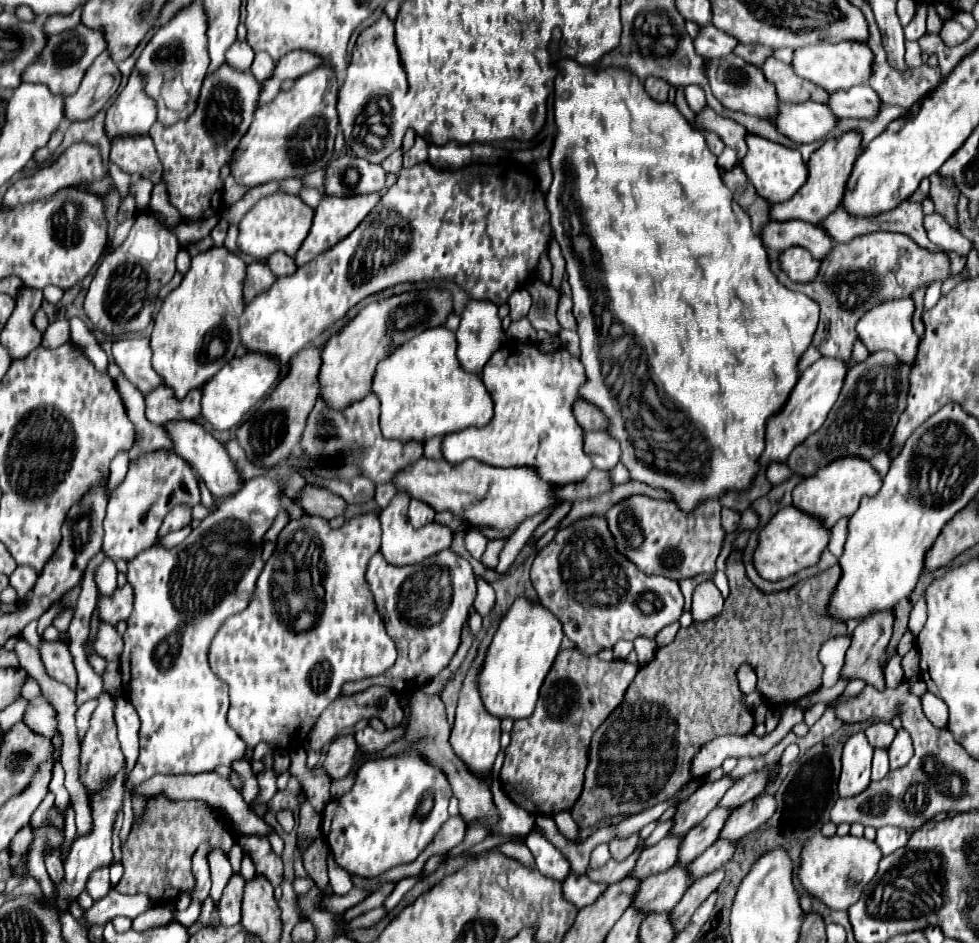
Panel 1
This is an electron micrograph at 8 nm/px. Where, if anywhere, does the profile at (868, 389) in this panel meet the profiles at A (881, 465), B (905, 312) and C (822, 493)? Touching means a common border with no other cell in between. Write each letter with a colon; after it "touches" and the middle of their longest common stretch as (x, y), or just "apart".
A: touches (877, 452)
B: touches (893, 354)
C: touches (836, 460)

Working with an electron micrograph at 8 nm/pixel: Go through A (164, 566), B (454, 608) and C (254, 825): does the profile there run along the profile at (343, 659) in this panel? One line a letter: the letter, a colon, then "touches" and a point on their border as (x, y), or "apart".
A: touches (217, 675)
B: touches (384, 627)
C: apart

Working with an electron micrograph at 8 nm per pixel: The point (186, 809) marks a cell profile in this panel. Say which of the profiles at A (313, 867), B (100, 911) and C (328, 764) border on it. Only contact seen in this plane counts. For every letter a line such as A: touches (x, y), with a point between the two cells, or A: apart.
A: apart
B: touches (134, 894)
C: apart

